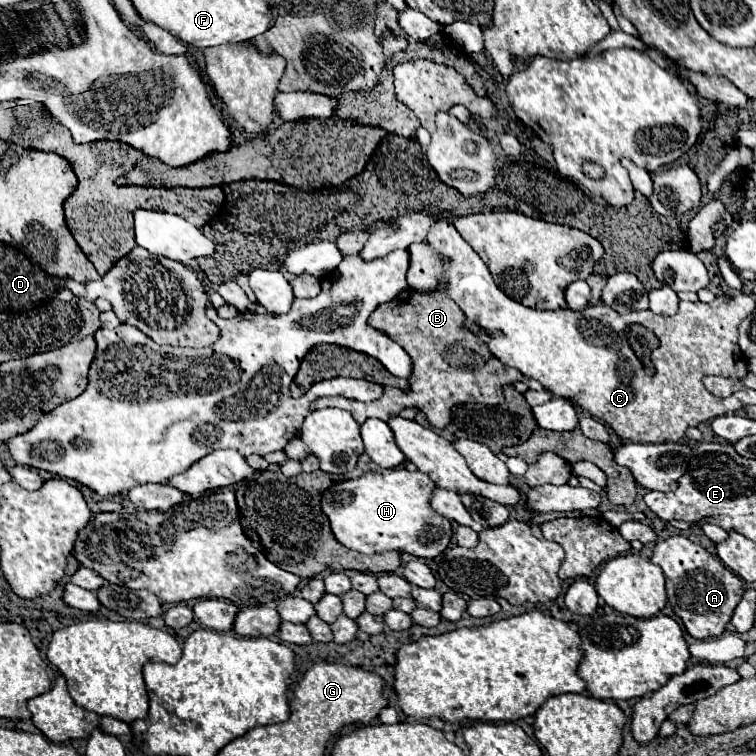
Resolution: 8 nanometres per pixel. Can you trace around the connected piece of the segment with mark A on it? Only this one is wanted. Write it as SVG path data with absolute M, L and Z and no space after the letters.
M680 535L658 543L650 561L664 571L668 601L674 607L676 615L684 621L686 631L694 639L720 637L744 595L740 577L736 577L728 567L714 559L704 547Z

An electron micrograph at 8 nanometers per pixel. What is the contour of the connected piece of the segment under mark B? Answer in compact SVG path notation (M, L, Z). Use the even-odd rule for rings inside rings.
M440 287L434 293L418 293L414 289L406 289L396 299L392 299L390 303L380 305L370 315L368 325L374 327L376 331L388 335L392 341L396 341L410 355L412 365L414 365L412 375L408 377L408 381L410 381L410 393L406 395L406 393L402 393L400 389L396 389L395 387L384 387L382 397L376 399L376 401L370 401L370 403L362 403L362 401L354 401L354 399L346 399L346 397L322 397L322 399L316 399L310 405L312 411L314 409L322 409L322 407L338 407L338 409L344 409L344 411L352 413L354 421L358 425L362 425L370 417L388 421L394 415L398 415L402 409L414 407L414 409L420 409L428 417L430 425L444 427L450 421L450 409L454 405L460 405L460 403L500 405L504 401L504 385L514 385L518 381L524 381L524 375L520 371L502 365L490 353L490 349L486 347L486 343L482 343L472 331L468 331L464 327L464 313L462 313L462 309L448 297L448 293L446 293L444 287Z

